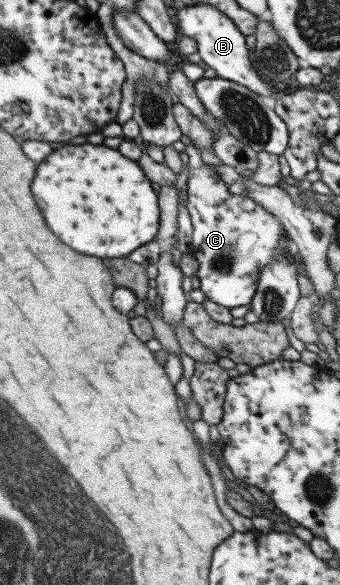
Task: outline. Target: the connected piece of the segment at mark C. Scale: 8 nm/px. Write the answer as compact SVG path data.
M185 146L188 155L188 179L186 182L186 209L192 224L192 237L189 252L198 262L196 276L199 280L199 289L211 302L231 309L235 306L247 306L253 298L260 270L266 264L274 261L289 251L289 238L280 225L280 222L270 212L267 212L259 203L251 200L246 194L231 195L226 184L218 174L207 164L201 161L199 150Z

